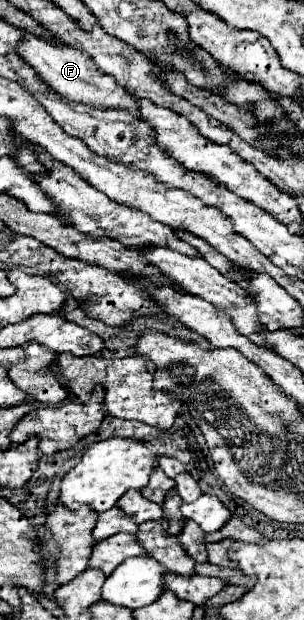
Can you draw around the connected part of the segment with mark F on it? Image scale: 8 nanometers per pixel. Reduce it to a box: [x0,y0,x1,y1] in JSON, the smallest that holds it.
[18,31,138,111]

